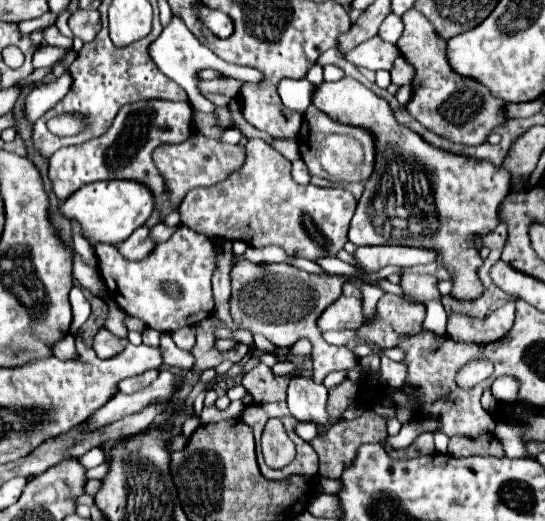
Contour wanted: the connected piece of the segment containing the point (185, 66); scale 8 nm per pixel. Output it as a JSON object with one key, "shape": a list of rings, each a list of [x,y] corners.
{"shape":[[[173,16],[171,24],[167,28],[163,28],[163,32],[159,34],[157,40],[151,42],[149,46],[149,56],[151,60],[155,62],[155,66],[171,80],[175,80],[189,96],[189,102],[191,105],[206,113],[215,113],[216,106],[205,99],[197,88],[197,72],[201,68],[213,68],[213,70],[219,70],[223,72],[225,76],[231,76],[231,78],[237,78],[237,80],[253,80],[253,82],[259,82],[261,80],[261,72],[253,70],[253,68],[245,68],[245,66],[233,66],[233,64],[227,64],[223,62],[219,56],[215,56],[205,44],[201,44],[189,30],[187,26],[183,24],[183,20],[179,16]]]}

